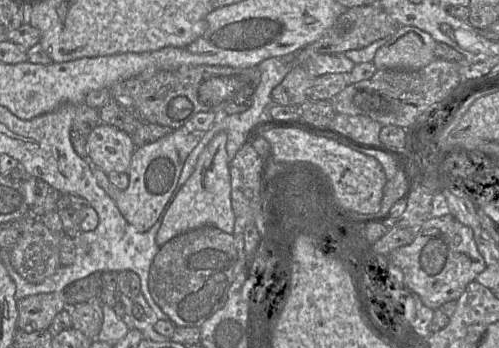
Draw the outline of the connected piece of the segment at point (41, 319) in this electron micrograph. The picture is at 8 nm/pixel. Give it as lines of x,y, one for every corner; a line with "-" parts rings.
62,292
27,296
17,300
16,305
17,328
26,332
48,329
55,316
66,309

